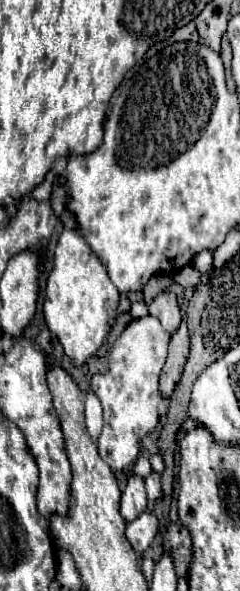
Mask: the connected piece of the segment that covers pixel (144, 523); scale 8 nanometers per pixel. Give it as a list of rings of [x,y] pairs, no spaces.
[[[150,512],[140,514],[134,522],[126,526],[126,538],[138,556],[142,556],[142,552],[154,542],[156,532],[158,532],[158,520]]]

